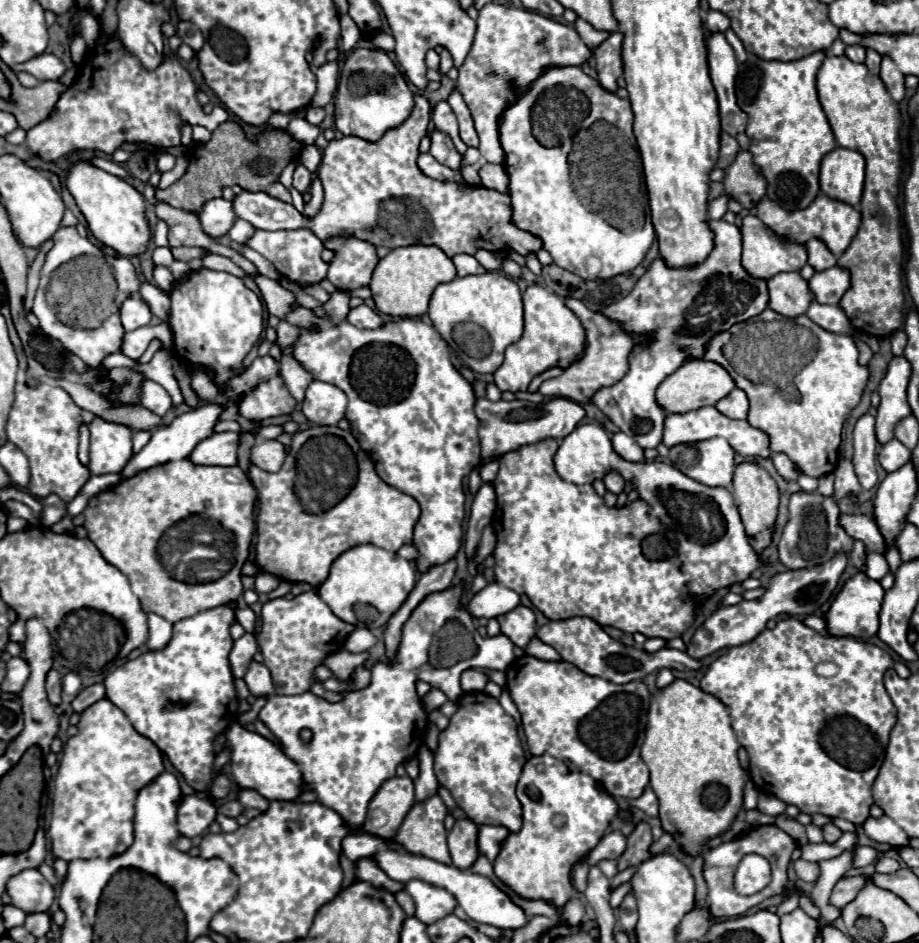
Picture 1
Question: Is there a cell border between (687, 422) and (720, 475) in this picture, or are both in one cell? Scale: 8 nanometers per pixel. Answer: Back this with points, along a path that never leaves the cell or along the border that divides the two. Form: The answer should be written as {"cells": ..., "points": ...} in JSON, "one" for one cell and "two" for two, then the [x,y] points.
{"cells":"two","points":[[670,448],[676,445],[697,443],[698,441],[707,441],[708,439],[721,437],[728,441],[735,453]]}

